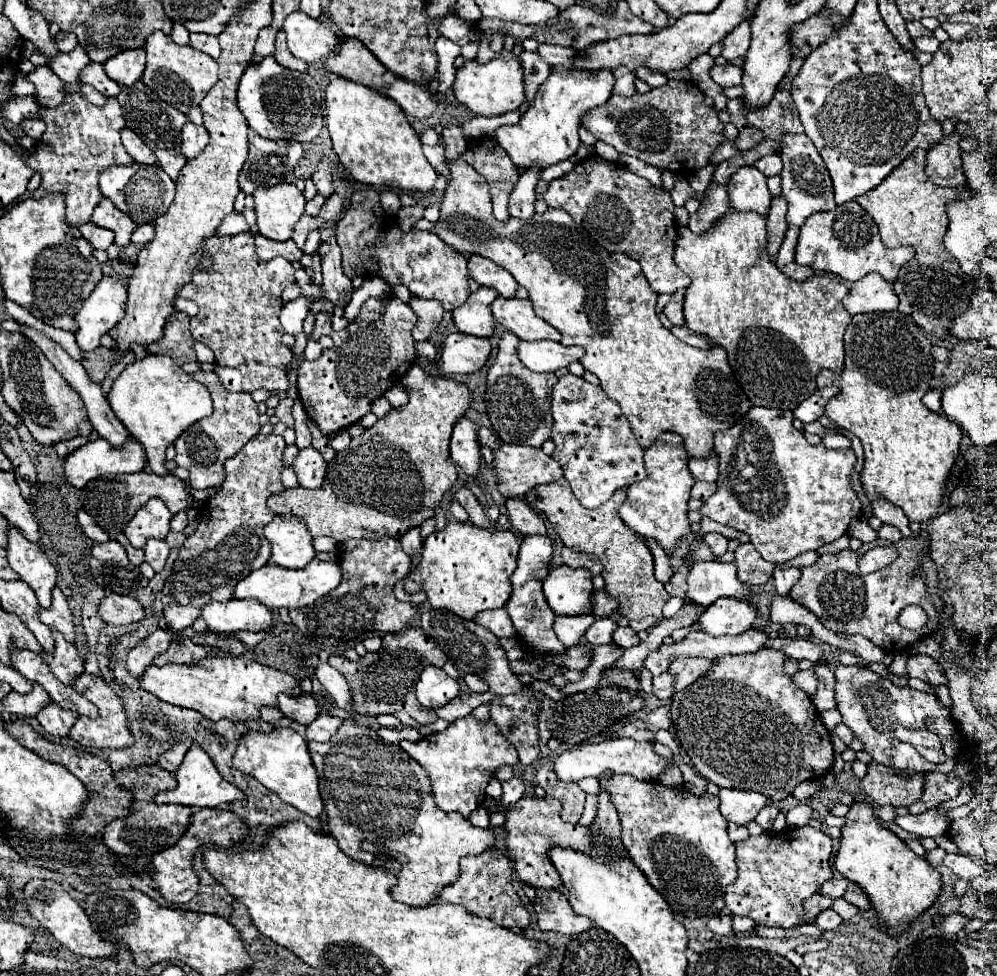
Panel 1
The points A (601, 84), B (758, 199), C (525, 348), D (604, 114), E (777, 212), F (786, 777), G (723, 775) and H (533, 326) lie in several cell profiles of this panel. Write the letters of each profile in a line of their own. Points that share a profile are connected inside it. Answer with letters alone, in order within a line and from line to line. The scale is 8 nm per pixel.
A
B
C
D
E
F G
H

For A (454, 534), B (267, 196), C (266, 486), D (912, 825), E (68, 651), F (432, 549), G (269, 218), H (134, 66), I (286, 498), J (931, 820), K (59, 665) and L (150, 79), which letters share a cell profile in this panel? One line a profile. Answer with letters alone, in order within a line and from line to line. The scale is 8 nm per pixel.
A F
B G
C
D J
E K
H
I
L

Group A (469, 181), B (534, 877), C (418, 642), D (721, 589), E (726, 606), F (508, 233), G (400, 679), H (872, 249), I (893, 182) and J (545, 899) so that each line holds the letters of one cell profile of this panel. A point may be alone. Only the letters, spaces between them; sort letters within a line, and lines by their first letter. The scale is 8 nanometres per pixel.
A F
B
C G
D
E
H
I
J

